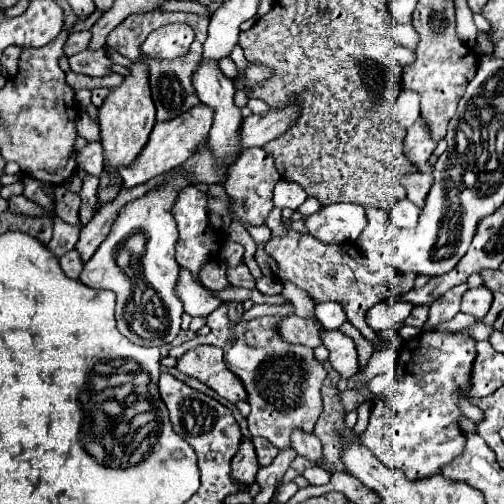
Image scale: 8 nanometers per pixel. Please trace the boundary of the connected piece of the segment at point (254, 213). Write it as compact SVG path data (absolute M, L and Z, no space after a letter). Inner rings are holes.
M246 148L242 156L230 166L228 178L224 184L226 194L232 202L232 212L236 216L236 222L240 224L250 224L250 226L262 226L264 220L268 218L270 210L274 208L272 204L272 188L280 180L280 174L276 172L272 156L264 152L264 148Z

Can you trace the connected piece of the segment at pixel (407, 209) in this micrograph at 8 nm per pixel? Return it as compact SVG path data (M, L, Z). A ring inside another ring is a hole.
M398 200L392 208L390 208L390 220L394 222L394 226L398 228L414 228L418 222L420 210L416 208L416 204L412 204L410 200Z

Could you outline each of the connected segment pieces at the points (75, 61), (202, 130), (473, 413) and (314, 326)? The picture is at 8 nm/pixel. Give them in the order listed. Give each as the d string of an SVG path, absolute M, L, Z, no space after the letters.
M84 50L70 58L70 70L78 74L86 74L86 76L106 76L110 74L108 70L110 64L112 62L104 50L96 50L96 52Z
M204 104L188 110L184 116L172 118L168 122L156 122L154 130L150 132L148 144L144 146L144 152L140 152L140 156L132 164L128 164L128 168L120 168L122 188L130 190L134 186L146 184L148 180L182 166L192 156L196 146L208 138L210 126L212 126L212 110Z
M464 399L460 404L459 408L464 416L471 419L475 423L479 423L483 420L483 412L477 407L468 402L468 399Z
M288 316L278 322L278 334L282 340L292 344L304 344L304 346L320 346L320 330L322 326L314 320L306 320L300 316Z

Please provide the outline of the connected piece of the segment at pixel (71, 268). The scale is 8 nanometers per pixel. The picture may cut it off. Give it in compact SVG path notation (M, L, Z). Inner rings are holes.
M76 250L66 252L64 256L60 256L58 262L60 262L60 268L64 270L64 274L66 274L68 278L78 280L78 276L80 276L80 272L82 272L82 268L84 268L84 262L80 260L80 256L78 256Z

